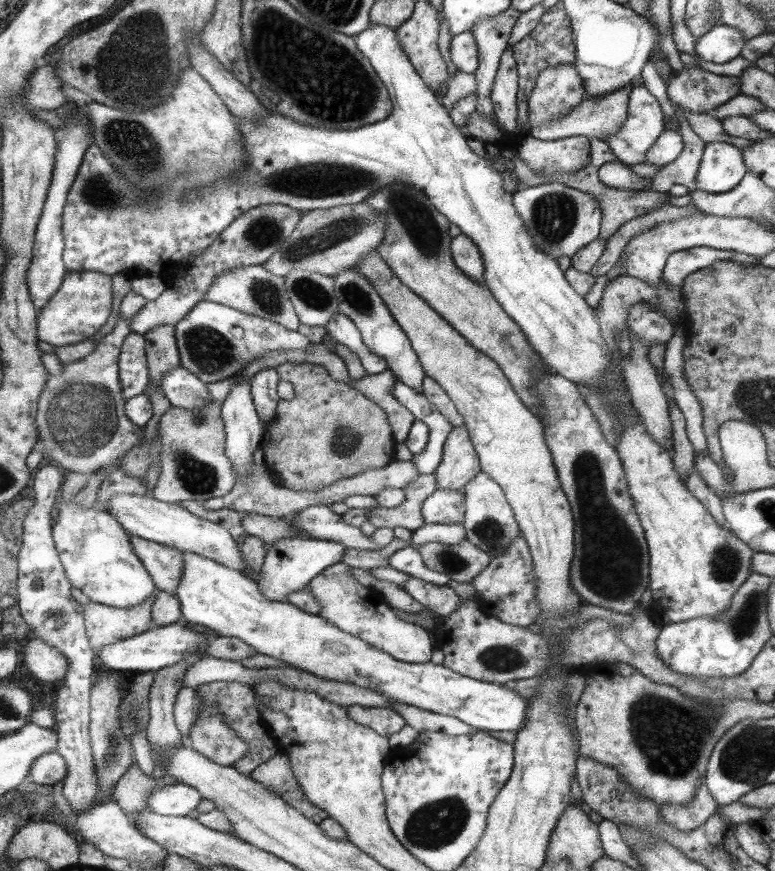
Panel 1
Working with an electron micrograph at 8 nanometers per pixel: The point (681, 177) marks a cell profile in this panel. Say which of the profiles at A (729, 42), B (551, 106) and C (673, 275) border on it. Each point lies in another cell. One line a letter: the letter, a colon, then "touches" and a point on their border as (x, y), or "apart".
A: apart
B: apart
C: apart

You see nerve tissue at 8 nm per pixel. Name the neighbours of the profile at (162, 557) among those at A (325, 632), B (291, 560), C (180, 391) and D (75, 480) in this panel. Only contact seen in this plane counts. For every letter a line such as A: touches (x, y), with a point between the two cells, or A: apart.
A: touches (181, 573)
B: apart
C: apart
D: touches (143, 564)

